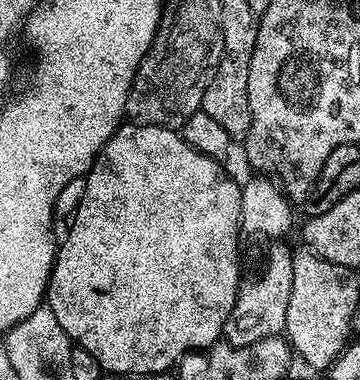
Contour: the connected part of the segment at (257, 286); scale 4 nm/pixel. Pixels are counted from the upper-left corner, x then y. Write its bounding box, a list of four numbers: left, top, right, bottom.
[223,244,294,346]

